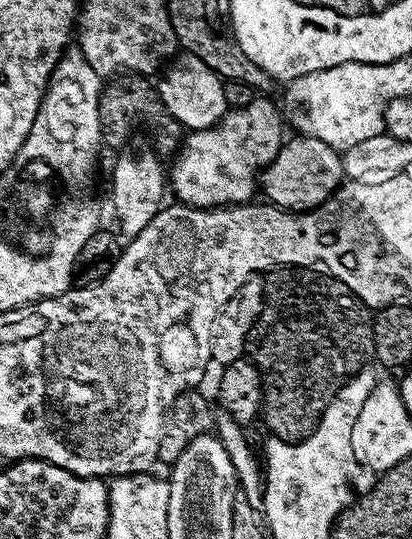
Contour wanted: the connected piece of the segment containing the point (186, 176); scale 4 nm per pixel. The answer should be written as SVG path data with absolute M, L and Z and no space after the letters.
M256 99L249 107L231 109L223 114L223 118L207 129L196 129L182 138L175 162L169 165L169 189L176 193L178 200L195 209L217 209L228 205L245 205L257 193L257 178L266 170L271 160L276 157L285 144L283 137L283 121L279 118L279 109L271 101Z

